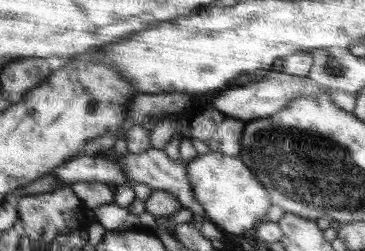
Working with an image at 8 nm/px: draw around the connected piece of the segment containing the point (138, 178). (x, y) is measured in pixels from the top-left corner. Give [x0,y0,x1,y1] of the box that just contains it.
[118,148,206,217]

